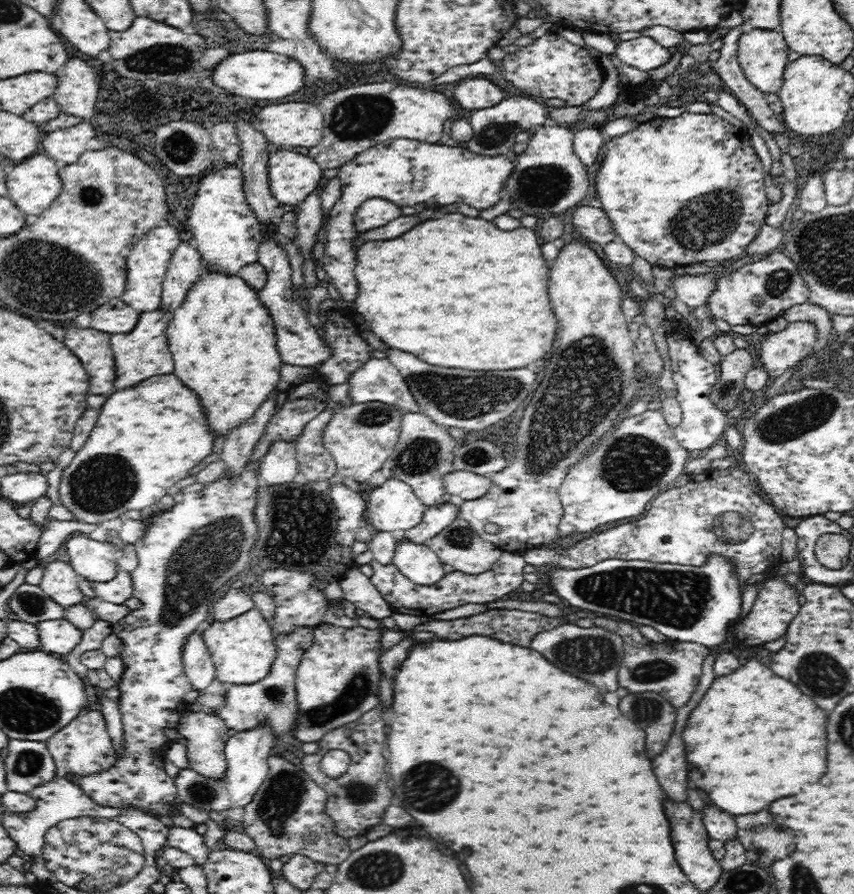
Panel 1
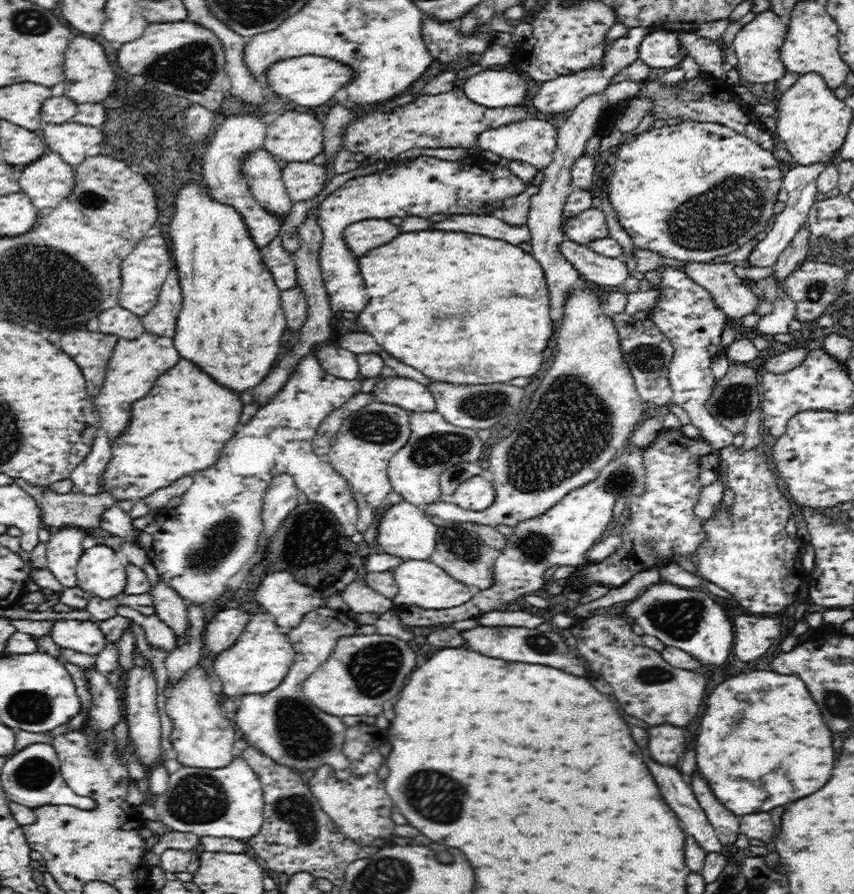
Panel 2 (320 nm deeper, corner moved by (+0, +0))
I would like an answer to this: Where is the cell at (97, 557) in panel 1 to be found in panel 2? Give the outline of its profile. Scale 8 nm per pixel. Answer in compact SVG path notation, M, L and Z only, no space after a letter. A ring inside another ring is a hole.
M96 545L85 550L76 570L77 586L93 597L114 599L126 590L124 564L108 546Z

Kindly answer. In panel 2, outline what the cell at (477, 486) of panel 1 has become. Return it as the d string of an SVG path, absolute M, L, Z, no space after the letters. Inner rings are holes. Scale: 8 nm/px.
M480 475L463 482L458 488L443 500L462 507L463 509L480 512L486 510L495 499L493 481L488 481Z

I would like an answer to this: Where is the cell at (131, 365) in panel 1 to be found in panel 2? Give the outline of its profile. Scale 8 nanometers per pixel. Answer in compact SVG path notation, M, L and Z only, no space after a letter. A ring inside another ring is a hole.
M142 334L136 340L126 340L119 338L114 347L114 354L110 358L108 364L108 374L106 374L106 382L102 392L94 398L96 410L102 416L102 426L100 430L108 437L111 444L126 430L130 418L132 418L132 402L144 398L150 388L154 386L154 382L158 380L158 376L162 376L168 368L176 366L180 360L174 342L166 336L154 336L153 334Z

